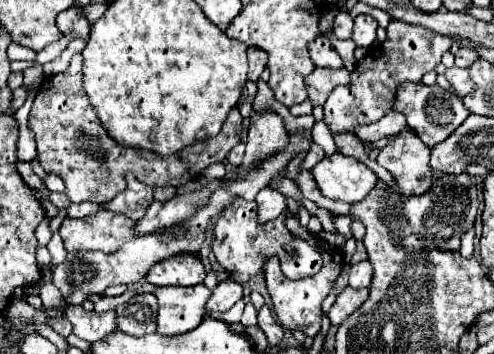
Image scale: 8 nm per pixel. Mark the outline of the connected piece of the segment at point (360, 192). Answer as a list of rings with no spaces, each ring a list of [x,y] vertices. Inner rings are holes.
[[[342,153],[324,157],[320,163],[316,163],[312,175],[324,197],[346,203],[364,199],[368,191],[378,185],[378,177],[364,163]]]

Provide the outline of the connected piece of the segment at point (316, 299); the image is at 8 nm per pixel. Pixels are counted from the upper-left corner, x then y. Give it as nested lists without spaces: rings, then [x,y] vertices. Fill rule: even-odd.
[[[297,217],[286,219],[286,227],[288,227],[290,232],[294,233],[294,235],[302,237],[304,241],[308,241],[310,245],[314,245],[316,248],[320,247],[324,265],[322,265],[322,269],[320,269],[316,275],[312,275],[312,277],[298,279],[298,281],[288,281],[288,279],[282,275],[282,271],[280,271],[278,257],[270,257],[270,259],[266,261],[266,267],[264,267],[266,289],[268,289],[270,299],[272,299],[272,303],[274,303],[274,311],[276,311],[276,317],[278,317],[280,325],[286,327],[286,329],[292,329],[292,331],[294,331],[294,329],[300,329],[304,335],[314,337],[314,335],[318,333],[318,329],[320,329],[320,321],[322,321],[322,307],[320,307],[320,305],[322,305],[324,297],[330,293],[334,281],[338,279],[338,275],[342,273],[342,267],[344,267],[342,249],[340,247],[338,247],[338,249],[332,248],[329,244],[327,244],[327,246],[325,245],[325,248],[322,244],[319,245],[319,239],[316,241],[314,237],[310,237],[308,229],[300,225]]]

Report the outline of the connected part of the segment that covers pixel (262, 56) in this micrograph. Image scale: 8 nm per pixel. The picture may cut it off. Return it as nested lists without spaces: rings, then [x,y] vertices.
[[[248,47],[248,61],[250,61],[250,71],[248,77],[252,81],[258,81],[264,67],[266,67],[266,51],[258,49],[258,47]]]

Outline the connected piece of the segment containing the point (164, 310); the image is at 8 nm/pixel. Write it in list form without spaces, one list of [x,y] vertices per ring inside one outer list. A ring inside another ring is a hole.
[[[156,287],[158,299],[158,333],[180,335],[198,327],[206,313],[210,289],[196,287]]]

